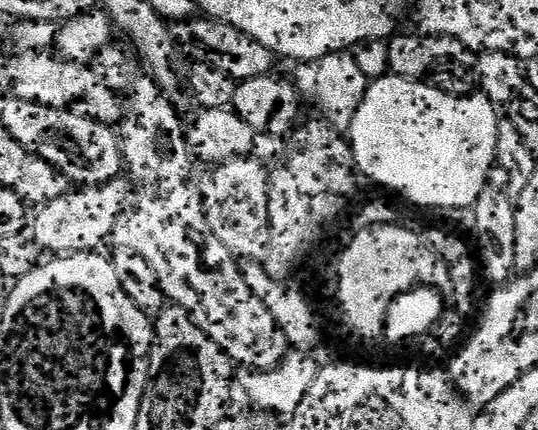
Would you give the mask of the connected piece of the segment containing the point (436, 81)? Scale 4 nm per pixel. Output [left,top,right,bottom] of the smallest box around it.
[388,34,478,96]

